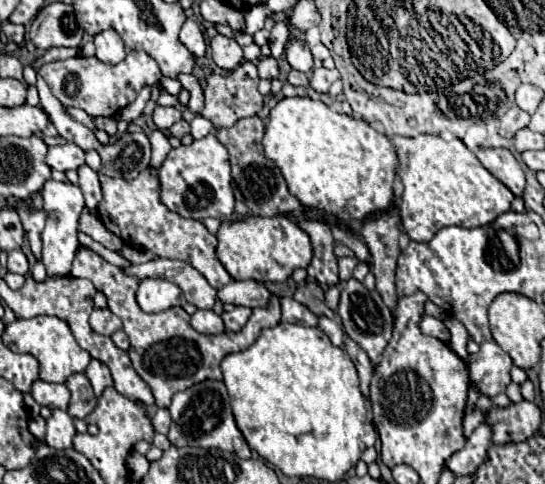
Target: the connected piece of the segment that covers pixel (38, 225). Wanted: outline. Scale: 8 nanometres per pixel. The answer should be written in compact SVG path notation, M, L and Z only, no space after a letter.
M33 195L23 200L22 207L18 211L21 215L21 221L23 221L23 229L27 233L27 239L29 239L29 245L31 245L31 251L37 259L41 259L41 231L45 227L45 213L43 211L37 211L37 213L31 213L29 210L29 202L32 202Z

